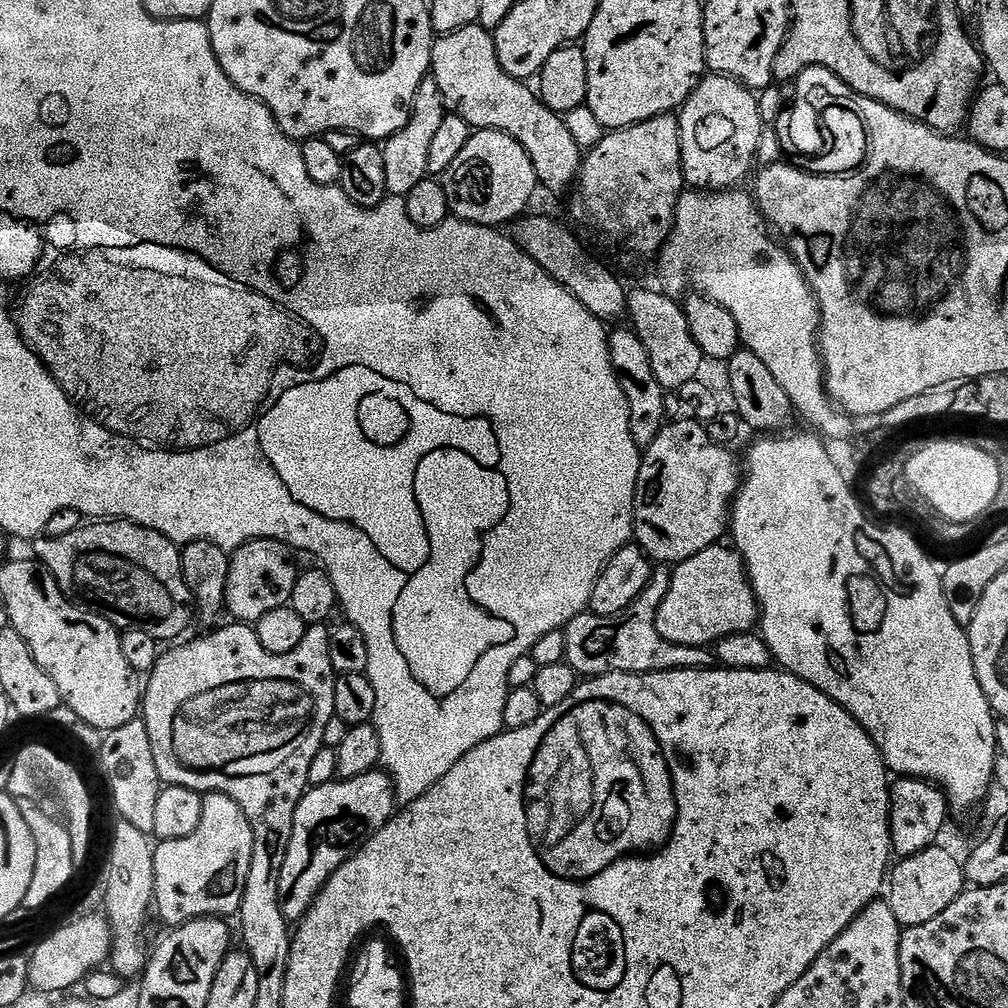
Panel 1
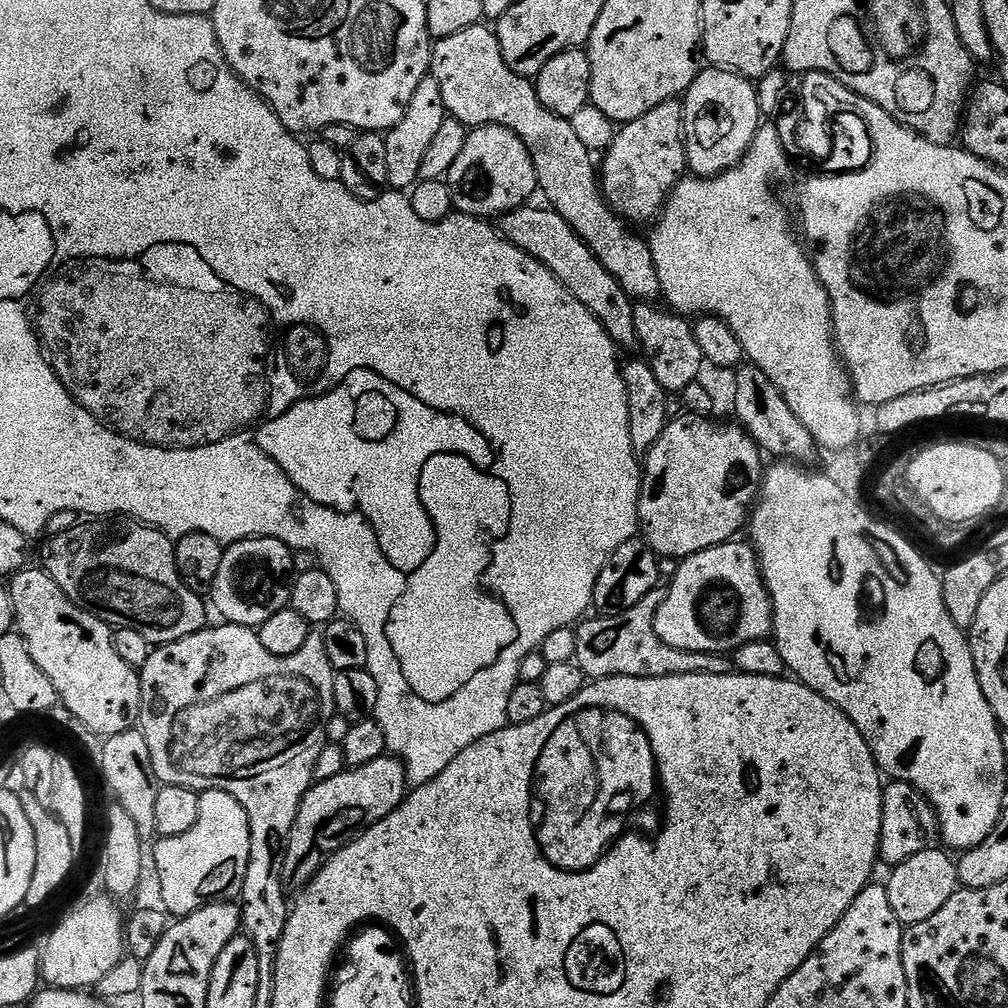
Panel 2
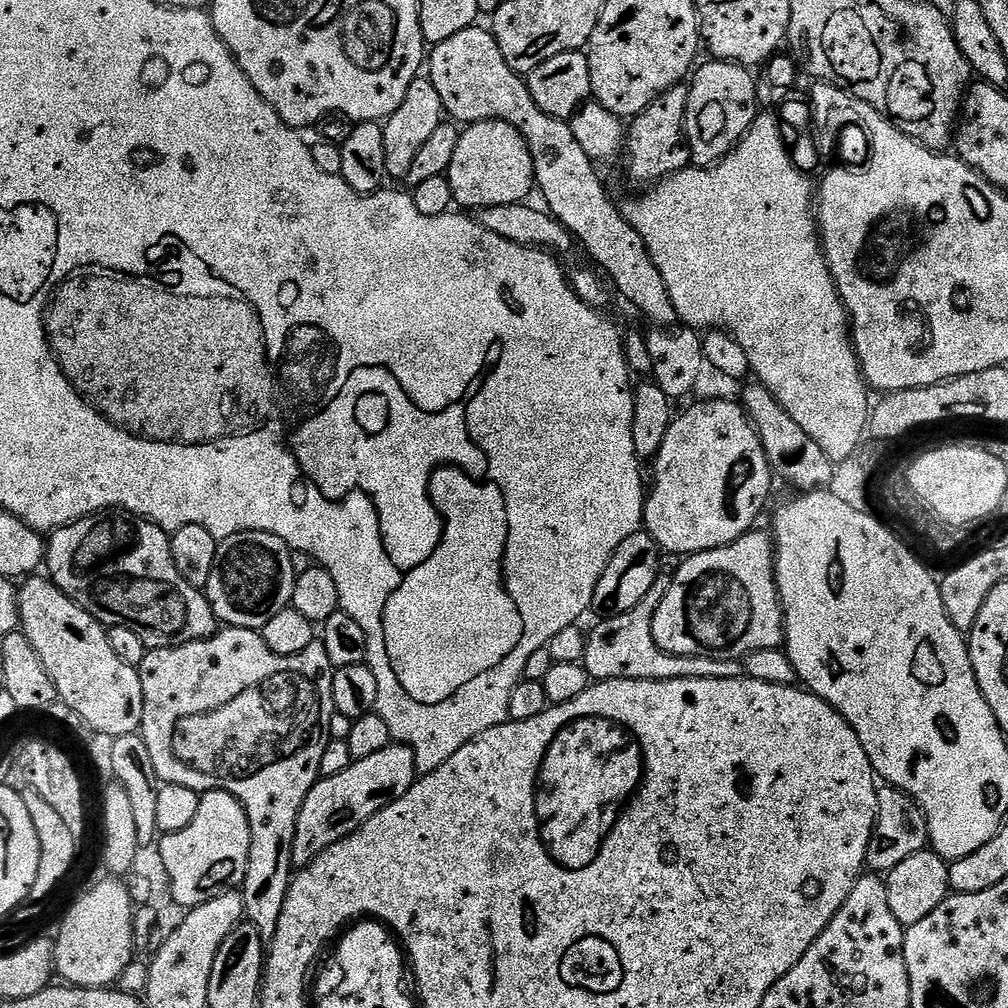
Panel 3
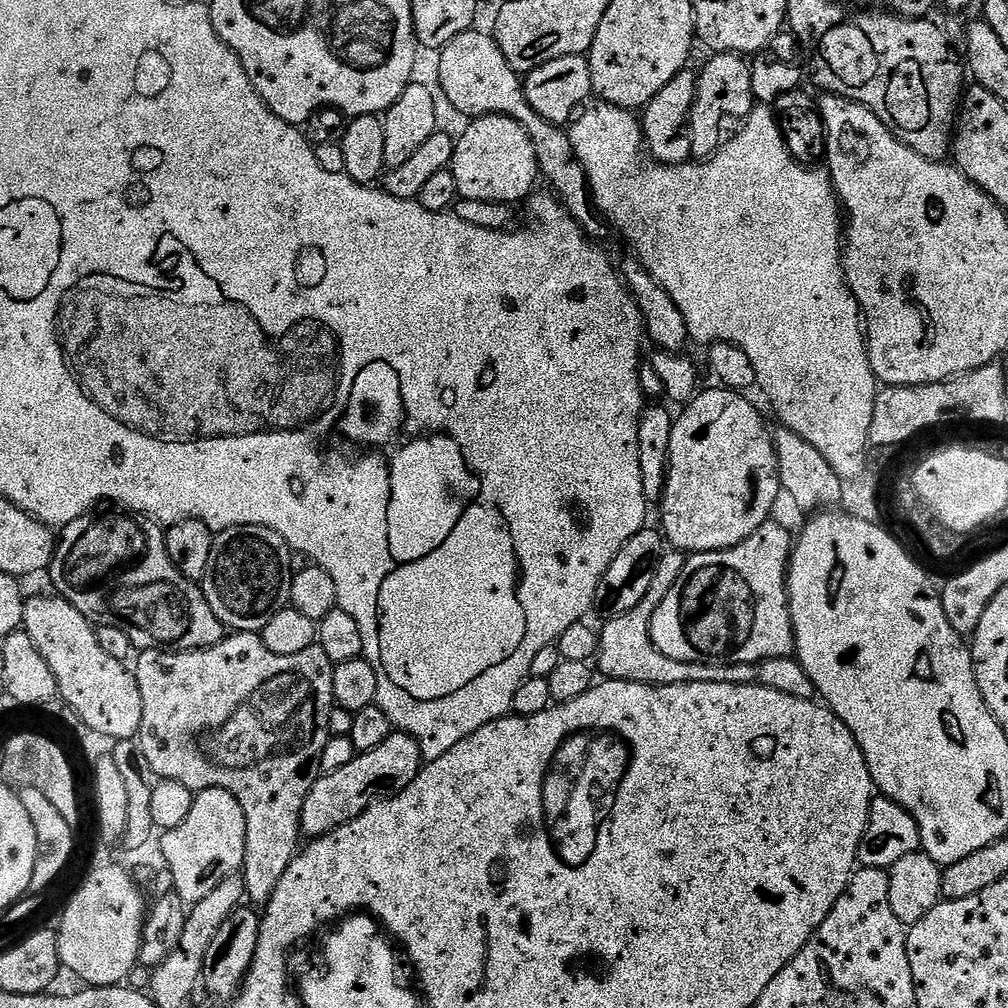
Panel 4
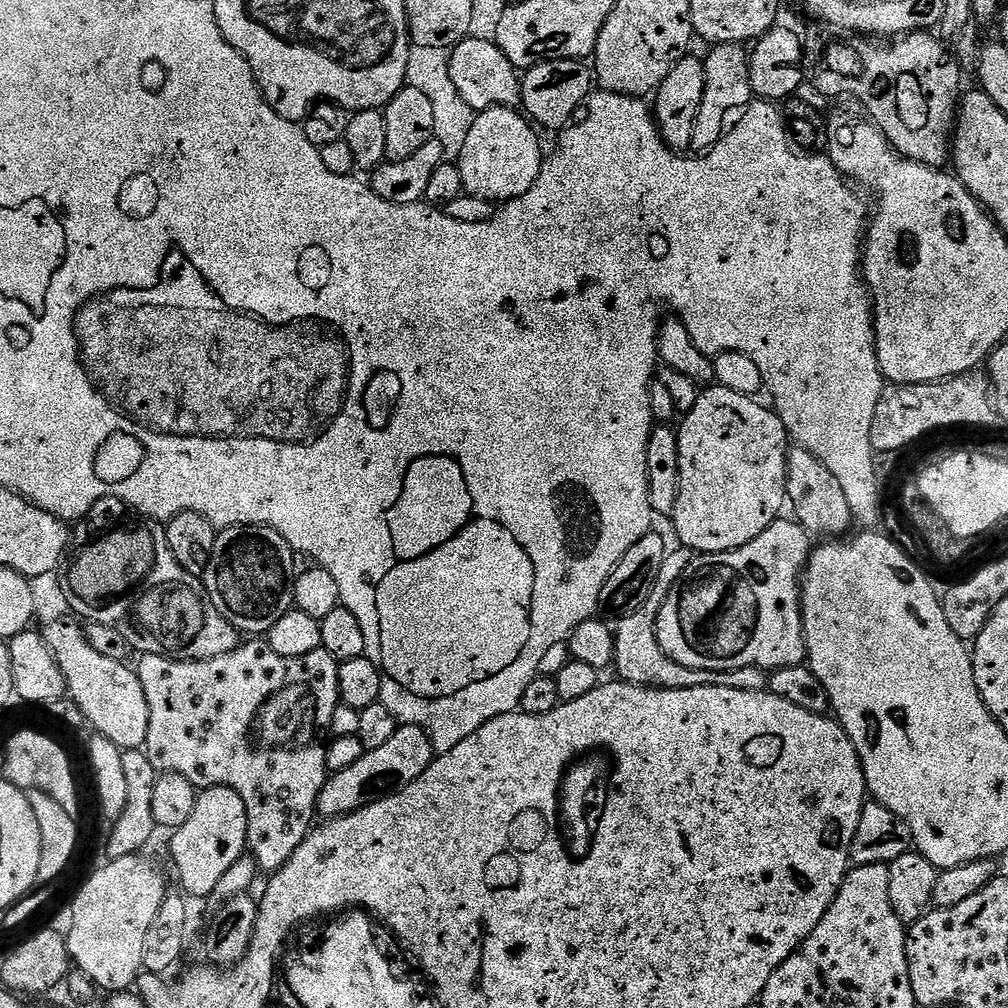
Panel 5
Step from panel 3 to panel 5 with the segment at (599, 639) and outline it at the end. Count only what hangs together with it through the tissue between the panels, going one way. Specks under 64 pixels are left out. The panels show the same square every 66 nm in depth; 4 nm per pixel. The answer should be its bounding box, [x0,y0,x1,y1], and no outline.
[612,546,768,692]

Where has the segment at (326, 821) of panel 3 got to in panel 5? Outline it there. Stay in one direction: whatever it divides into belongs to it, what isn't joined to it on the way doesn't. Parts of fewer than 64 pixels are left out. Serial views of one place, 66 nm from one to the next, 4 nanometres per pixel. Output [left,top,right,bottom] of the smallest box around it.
[316,724,433,818]

